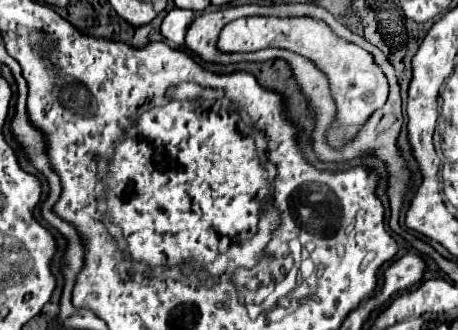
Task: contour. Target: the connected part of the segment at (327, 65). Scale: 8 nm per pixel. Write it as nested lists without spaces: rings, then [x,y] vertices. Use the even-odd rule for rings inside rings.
[[[249,16],[249,18],[237,18],[235,22],[229,22],[221,34],[219,34],[219,50],[223,52],[253,52],[261,48],[287,48],[301,56],[307,56],[313,60],[329,78],[333,98],[337,102],[337,122],[333,124],[333,130],[329,132],[331,146],[343,146],[347,140],[351,140],[359,126],[387,102],[389,84],[375,66],[375,60],[367,50],[361,46],[355,46],[353,42],[347,42],[345,38],[339,38],[327,22],[319,22],[319,18],[307,18],[307,16]]]

